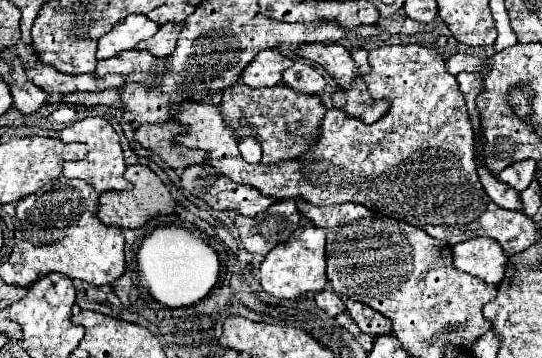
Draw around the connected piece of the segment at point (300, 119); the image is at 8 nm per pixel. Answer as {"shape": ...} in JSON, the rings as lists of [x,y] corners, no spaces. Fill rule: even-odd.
{"shape":[[[236,82],[236,86],[230,86],[228,90],[222,92],[220,112],[224,114],[226,124],[234,128],[236,140],[240,140],[246,134],[256,134],[264,150],[262,162],[272,164],[272,162],[296,158],[312,146],[312,140],[318,134],[320,120],[326,114],[326,106],[318,94],[296,92],[284,82],[272,88],[250,88],[244,86],[242,82]],[[240,116],[248,118],[250,122],[248,130],[240,128]]]}

